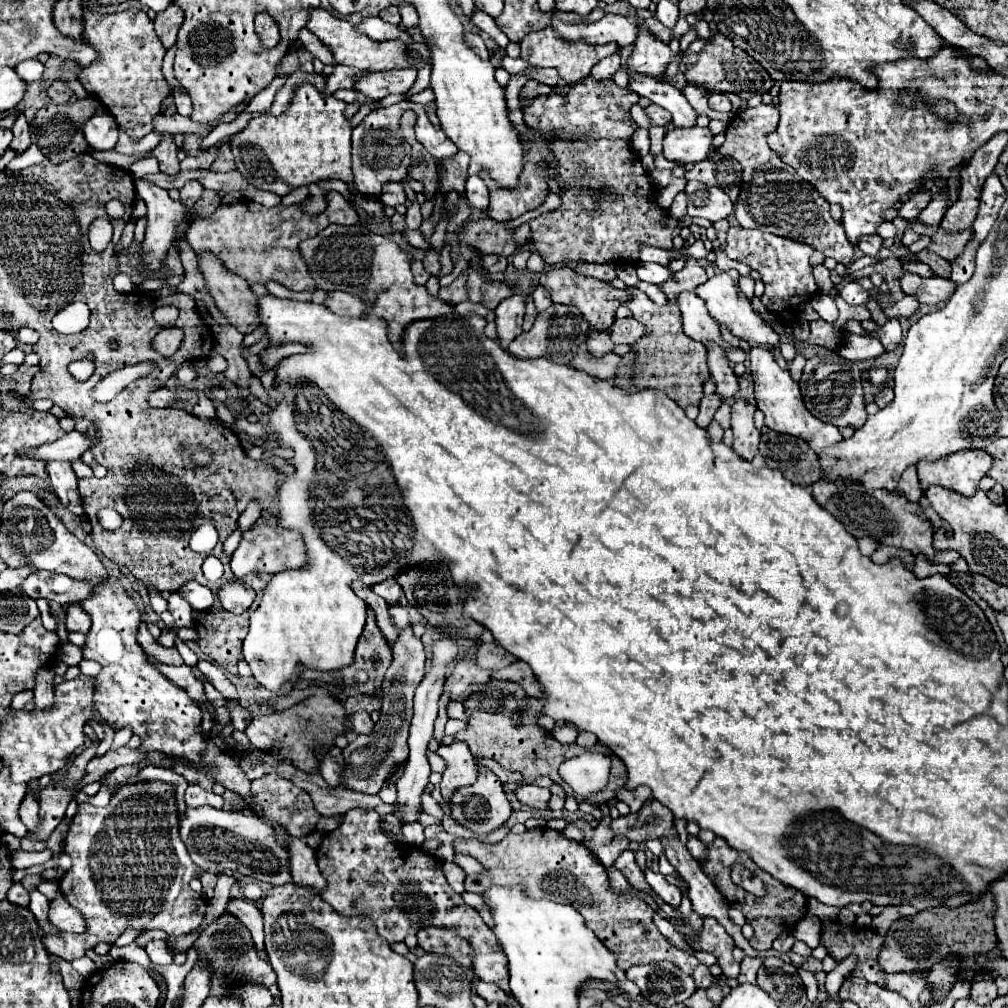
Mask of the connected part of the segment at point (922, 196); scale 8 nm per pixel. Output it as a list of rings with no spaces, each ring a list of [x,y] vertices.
[[[921,190],[913,194],[913,198],[899,208],[899,216],[903,216],[905,220],[915,220],[919,212],[929,204],[929,200],[931,200],[931,190]]]

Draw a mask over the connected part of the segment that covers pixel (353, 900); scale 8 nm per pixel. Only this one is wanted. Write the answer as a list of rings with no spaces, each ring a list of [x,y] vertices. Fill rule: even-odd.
[[[349,810],[343,816],[340,826],[334,831],[334,836],[342,841],[333,841],[333,832],[316,850],[317,866],[327,880],[325,890],[321,892],[321,898],[333,906],[333,910],[341,916],[355,916],[355,914],[367,914],[373,918],[377,932],[389,942],[403,942],[405,936],[417,934],[421,928],[437,926],[437,928],[455,928],[461,938],[465,938],[473,948],[473,972],[477,978],[485,982],[499,984],[505,992],[509,992],[509,974],[505,964],[505,954],[497,952],[497,940],[493,940],[493,932],[489,932],[489,926],[481,920],[479,912],[463,902],[459,894],[453,892],[453,888],[447,884],[443,874],[443,864],[433,856],[423,852],[421,848],[409,846],[409,844],[397,844],[391,840],[389,834],[383,832],[381,818],[377,812],[369,810]]]

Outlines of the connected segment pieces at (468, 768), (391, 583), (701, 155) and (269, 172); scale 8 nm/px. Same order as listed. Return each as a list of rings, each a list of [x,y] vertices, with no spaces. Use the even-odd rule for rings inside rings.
[[[453,740],[453,744],[449,746],[439,746],[437,754],[447,764],[441,778],[441,794],[445,800],[449,800],[453,790],[473,784],[473,780],[477,778],[477,764],[467,744],[461,740]]]
[[[385,580],[385,582],[379,582],[371,588],[375,594],[379,594],[381,598],[385,598],[389,604],[397,604],[399,598],[403,596],[403,590],[401,586],[395,582],[395,580]]]
[[[701,126],[667,130],[663,140],[665,158],[677,160],[681,164],[705,160],[711,150],[713,150],[713,134],[709,128]]]
[[[301,84],[281,116],[263,112],[231,136],[231,152],[237,170],[257,188],[289,194],[297,186],[307,186],[327,178],[353,180],[351,174],[351,124],[345,116],[347,104],[335,96],[323,98],[313,84]]]

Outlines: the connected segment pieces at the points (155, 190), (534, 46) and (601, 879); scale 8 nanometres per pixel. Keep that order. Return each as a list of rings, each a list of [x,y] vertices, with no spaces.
[[[145,178],[135,180],[137,196],[147,204],[147,232],[143,240],[143,264],[147,270],[157,270],[175,240],[175,226],[187,216],[181,202],[173,202],[167,190]]]
[[[545,28],[545,30],[539,30],[539,32],[531,32],[529,36],[525,36],[521,40],[521,58],[531,64],[531,66],[551,66],[551,68],[557,68],[561,72],[561,78],[569,84],[575,84],[583,78],[589,76],[591,68],[601,62],[605,56],[609,54],[615,54],[619,50],[619,46],[615,42],[609,42],[609,44],[603,44],[603,46],[593,46],[593,44],[587,44],[583,40],[577,40],[577,42],[569,42],[569,40],[563,40],[557,36],[557,32],[553,28]]]
[[[535,828],[527,830],[525,834],[509,832],[497,844],[487,844],[479,838],[455,838],[453,848],[457,854],[473,856],[487,868],[485,874],[466,877],[464,889],[467,892],[483,894],[489,884],[521,884],[533,898],[549,898],[561,904],[575,906],[575,910],[585,918],[587,926],[605,944],[605,948],[617,956],[617,966],[621,970],[629,970],[635,964],[669,960],[677,968],[685,970],[695,980],[697,988],[707,990],[711,986],[713,976],[709,974],[709,968],[703,966],[693,954],[675,948],[657,930],[653,922],[653,908],[639,898],[611,892],[607,872],[601,862],[583,844],[565,838],[561,832],[551,828]]]

